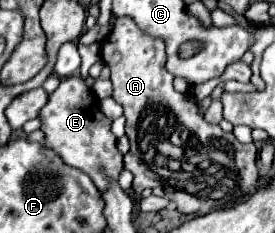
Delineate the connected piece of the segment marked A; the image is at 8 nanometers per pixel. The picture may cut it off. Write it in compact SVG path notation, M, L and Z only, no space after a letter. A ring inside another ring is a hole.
M118 18L114 30L102 42L102 62L110 66L112 74L112 98L124 106L126 136L130 138L130 152L124 156L124 168L134 174L132 190L140 196L146 188L160 186L168 200L184 214L208 214L216 208L216 196L234 202L236 194L250 194L258 184L256 146L242 144L234 134L226 134L220 126L208 124L200 114L198 106L188 94L180 94L172 86L172 74L166 70L166 46L162 38L144 34L132 18Z

